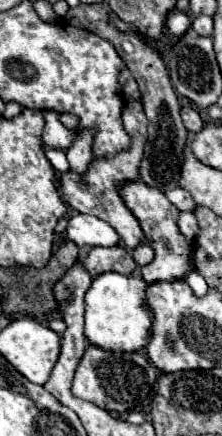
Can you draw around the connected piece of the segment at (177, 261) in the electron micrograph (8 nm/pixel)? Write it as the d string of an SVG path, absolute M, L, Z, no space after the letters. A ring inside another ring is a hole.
M143 181L125 183L121 187L121 197L127 203L127 207L131 209L131 213L137 217L145 237L149 239L147 243L155 251L155 259L149 265L141 267L141 277L145 279L145 283L183 281L187 277L187 273L195 269L195 261L193 261L195 249L193 249L193 241L187 239L177 227L179 209L173 203L169 203L169 199L159 189L153 189L149 185L145 185Z

